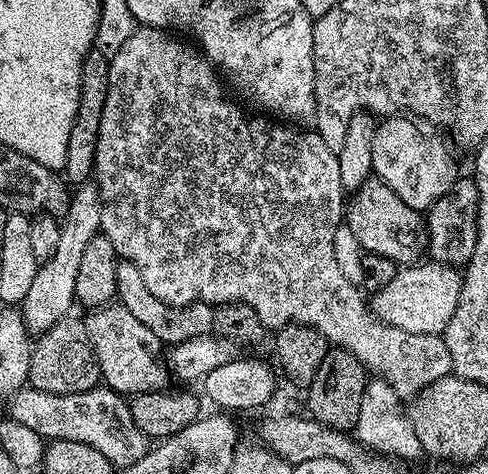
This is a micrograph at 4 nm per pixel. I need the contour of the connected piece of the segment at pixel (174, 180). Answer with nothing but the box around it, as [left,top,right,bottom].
[93,26,452,397]

